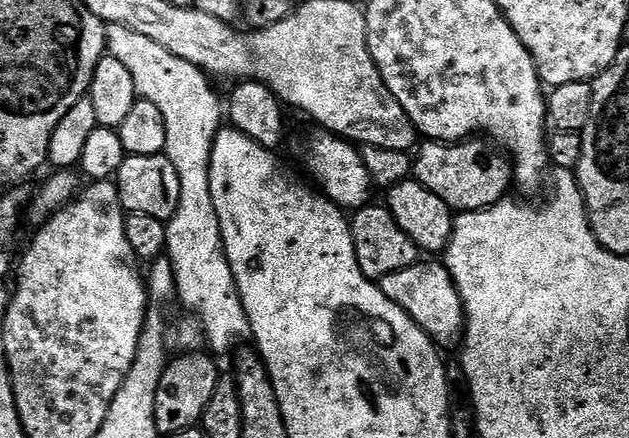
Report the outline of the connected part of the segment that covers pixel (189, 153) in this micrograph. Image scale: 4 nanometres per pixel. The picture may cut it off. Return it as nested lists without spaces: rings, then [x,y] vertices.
[[[112,24],[106,30],[106,47],[109,55],[117,58],[125,68],[134,68],[136,90],[141,99],[152,102],[160,114],[164,114],[166,127],[165,156],[176,166],[176,174],[180,174],[180,206],[176,206],[176,214],[166,226],[166,251],[172,262],[172,270],[176,278],[176,300],[187,308],[189,315],[200,325],[205,343],[210,343],[209,351],[214,354],[226,352],[229,348],[237,349],[242,339],[250,336],[248,314],[244,310],[244,302],[238,293],[238,287],[232,274],[232,266],[228,266],[228,258],[222,241],[220,222],[216,218],[216,206],[212,202],[210,189],[210,159],[214,149],[214,140],[224,124],[224,104],[214,93],[209,84],[207,73],[192,66],[192,62],[184,62],[184,58],[176,58],[164,46],[152,42],[152,38],[144,38],[144,34],[136,34],[136,30],[125,28],[122,24]]]

